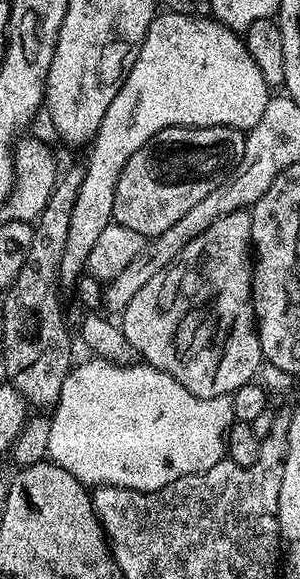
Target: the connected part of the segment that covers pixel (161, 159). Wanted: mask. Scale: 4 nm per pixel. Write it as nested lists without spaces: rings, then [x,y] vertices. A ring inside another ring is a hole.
[[[169,127],[152,141],[145,143],[124,165],[120,173],[120,181],[116,185],[116,205],[113,222],[124,225],[128,229],[136,229],[136,233],[153,237],[164,233],[175,221],[180,221],[196,201],[204,201],[212,189],[219,187],[225,179],[234,173],[234,168],[244,157],[245,134],[236,127]]]

